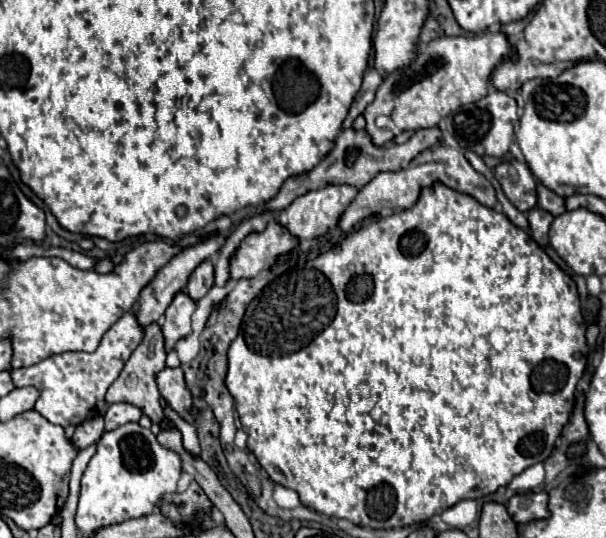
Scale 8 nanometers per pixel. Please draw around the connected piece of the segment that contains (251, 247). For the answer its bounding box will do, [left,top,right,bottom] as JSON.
[230,221,298,279]

